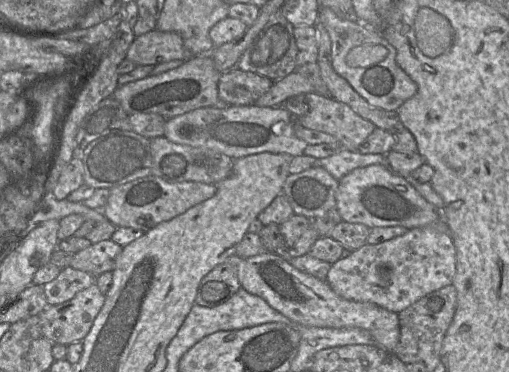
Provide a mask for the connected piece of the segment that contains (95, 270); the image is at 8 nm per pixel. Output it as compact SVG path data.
M111 239L103 240L74 253L70 266L98 277L104 272L113 271L115 259L121 250L122 246Z

